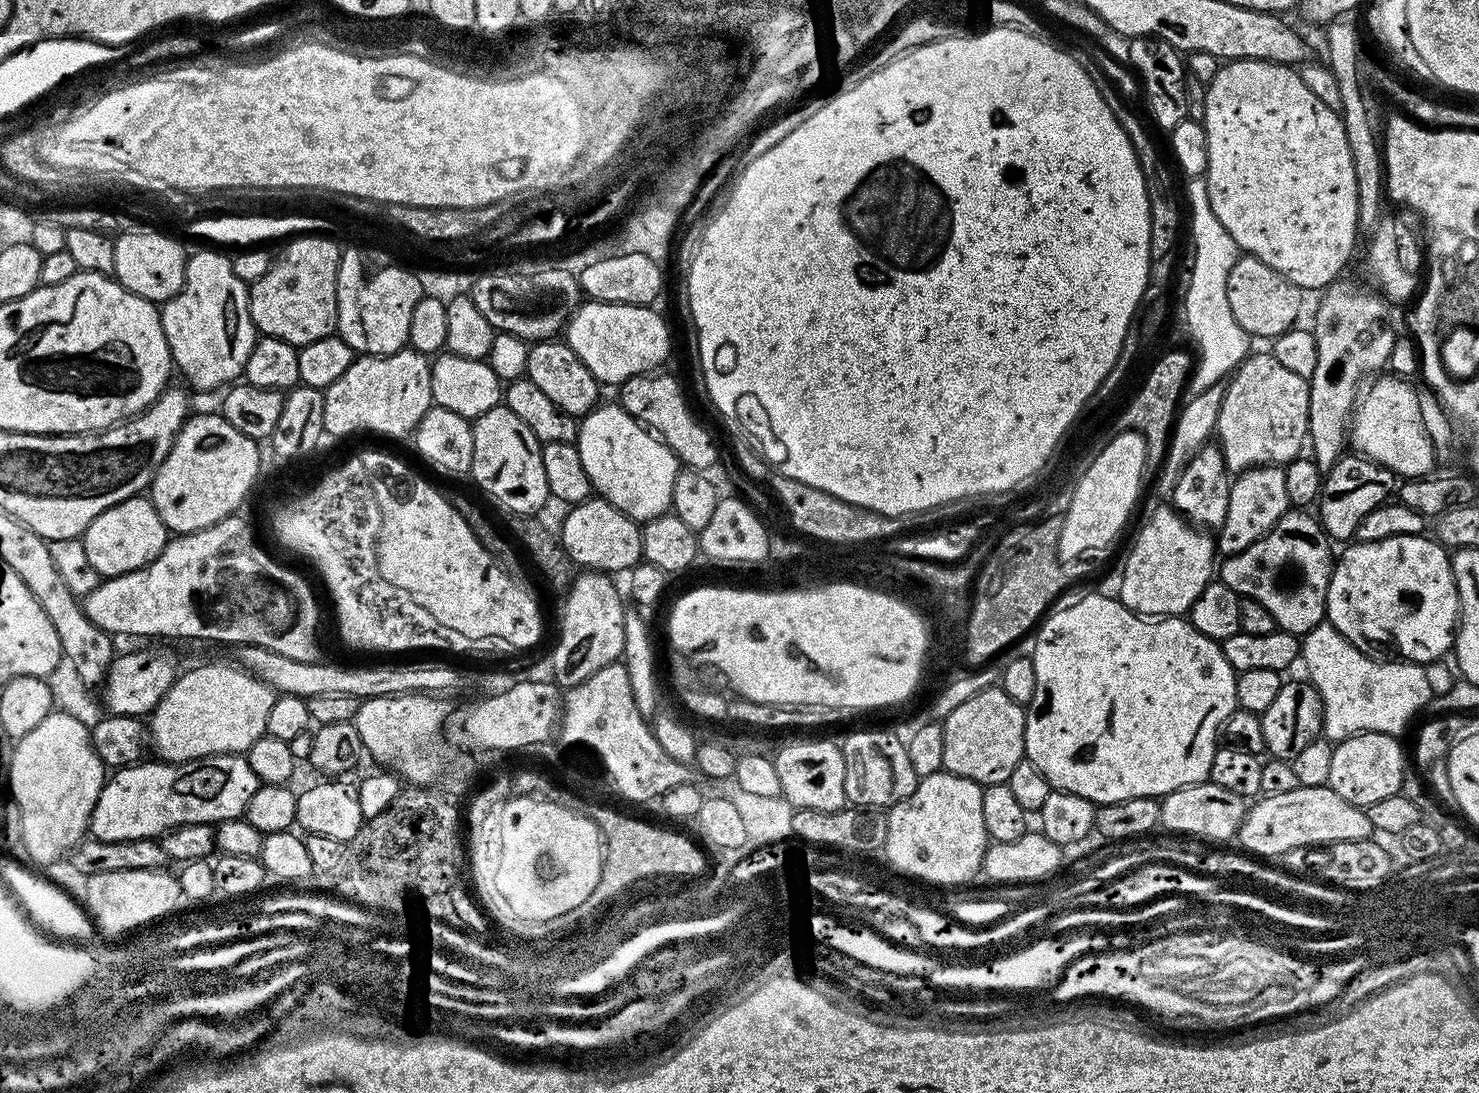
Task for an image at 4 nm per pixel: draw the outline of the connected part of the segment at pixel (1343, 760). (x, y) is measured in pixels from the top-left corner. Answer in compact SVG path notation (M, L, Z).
M1359 732L1357 736L1339 741L1332 750L1327 787L1332 788L1334 794L1342 794L1346 802L1365 810L1374 802L1382 802L1382 798L1399 796L1406 767L1400 742L1397 737L1381 732Z

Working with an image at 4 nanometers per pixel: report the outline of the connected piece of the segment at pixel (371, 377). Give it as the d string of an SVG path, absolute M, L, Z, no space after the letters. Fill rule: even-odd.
M405 346L401 352L389 356L357 355L353 359L350 370L338 378L324 393L324 430L331 436L352 436L355 432L377 432L380 436L411 437L422 418L432 409L432 391L430 390L430 374L432 365L429 357L423 352L416 352Z

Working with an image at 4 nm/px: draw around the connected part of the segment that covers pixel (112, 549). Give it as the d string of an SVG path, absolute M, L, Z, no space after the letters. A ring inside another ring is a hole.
M139 495L131 496L129 500L110 506L110 510L98 514L82 540L87 545L93 566L103 577L111 578L145 568L153 560L157 560L170 541L170 530L164 525L164 519L160 517L160 512L151 499Z

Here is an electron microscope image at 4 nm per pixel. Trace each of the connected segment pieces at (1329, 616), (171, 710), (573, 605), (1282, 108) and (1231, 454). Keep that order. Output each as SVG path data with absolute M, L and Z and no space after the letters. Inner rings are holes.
M1427 535L1419 536L1395 536L1394 538L1382 538L1378 542L1352 542L1347 545L1348 548L1344 553L1339 553L1338 559L1335 561L1332 569L1332 577L1330 578L1330 586L1326 594L1326 620L1327 623L1335 626L1350 643L1360 646L1363 645L1363 640L1373 640L1376 644L1389 644L1394 651L1397 652L1397 657L1403 658L1405 661L1413 664L1423 664L1431 666L1439 656L1449 655L1450 649L1454 644L1454 637L1460 619L1460 599L1458 598L1458 590L1454 582L1454 574L1452 573L1452 561L1450 559L1449 549L1435 539L1429 538Z
M200 664L185 676L183 673L151 713L150 734L154 739L154 748L164 755L161 757L165 761L183 762L203 760L205 756L244 754L265 735L270 706L274 706L277 693L256 675L232 664Z
M584 570L575 577L564 600L564 613L560 616L560 641L552 652L552 672L555 683L567 690L586 682L602 666L617 663L624 655L624 616L626 606L618 589L612 585L613 577L603 572Z
M1234 60L1225 63L1224 68L1216 72L1216 77L1207 81L1206 87L1206 114L1203 126L1206 130L1208 143L1208 197L1210 206L1214 210L1214 218L1226 226L1226 234L1234 238L1237 249L1241 253L1258 258L1270 266L1270 270L1278 270L1290 282L1294 282L1301 290L1317 288L1323 290L1337 277L1348 264L1352 251L1356 248L1356 234L1358 235L1358 186L1355 185L1354 163L1350 154L1350 145L1347 142L1346 130L1341 120L1341 113L1330 110L1326 102L1310 91L1310 86L1300 77L1295 67L1286 64L1271 64L1265 60Z
M1264 350L1264 352L1253 351L1244 359L1239 368L1232 373L1227 385L1228 389L1222 398L1222 406L1218 410L1214 436L1229 473L1239 474L1247 468L1261 466L1286 466L1291 460L1297 459L1301 455L1300 447L1305 447L1309 439L1309 381L1292 373L1287 366L1280 365L1278 358L1274 358L1271 351Z

